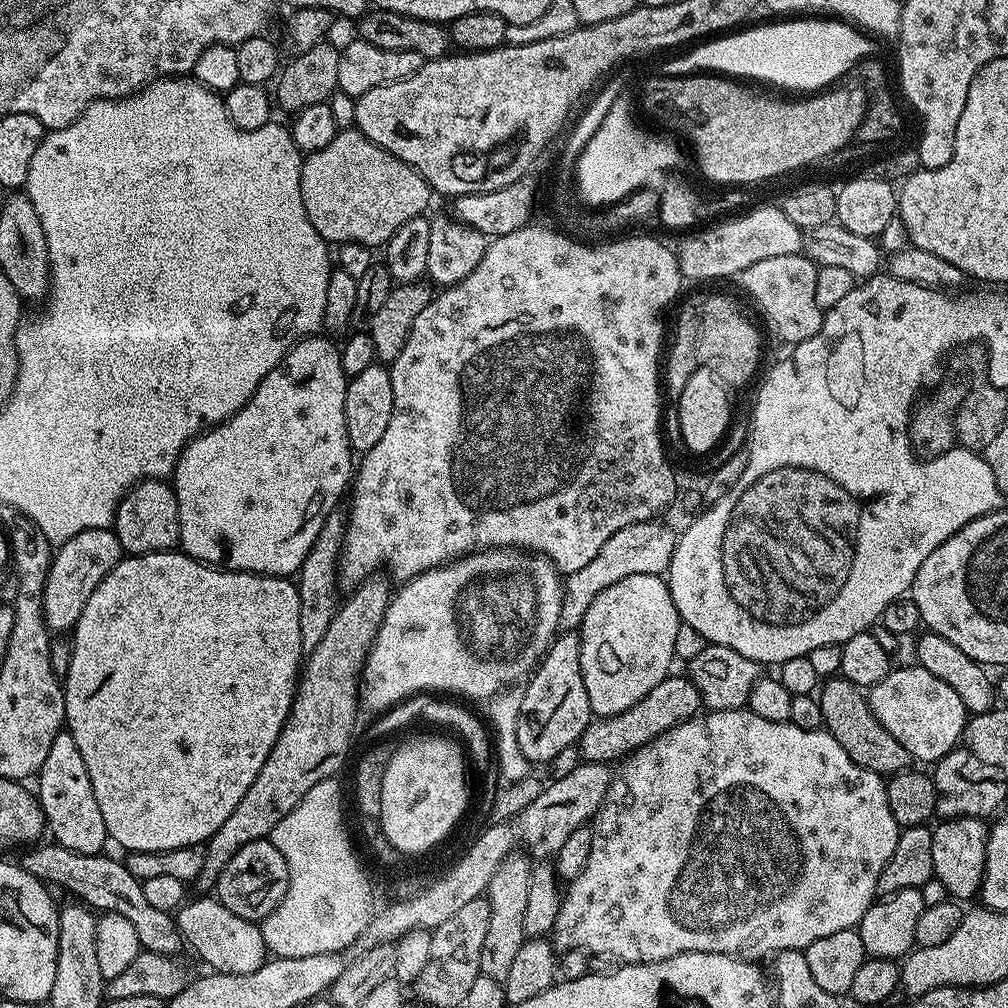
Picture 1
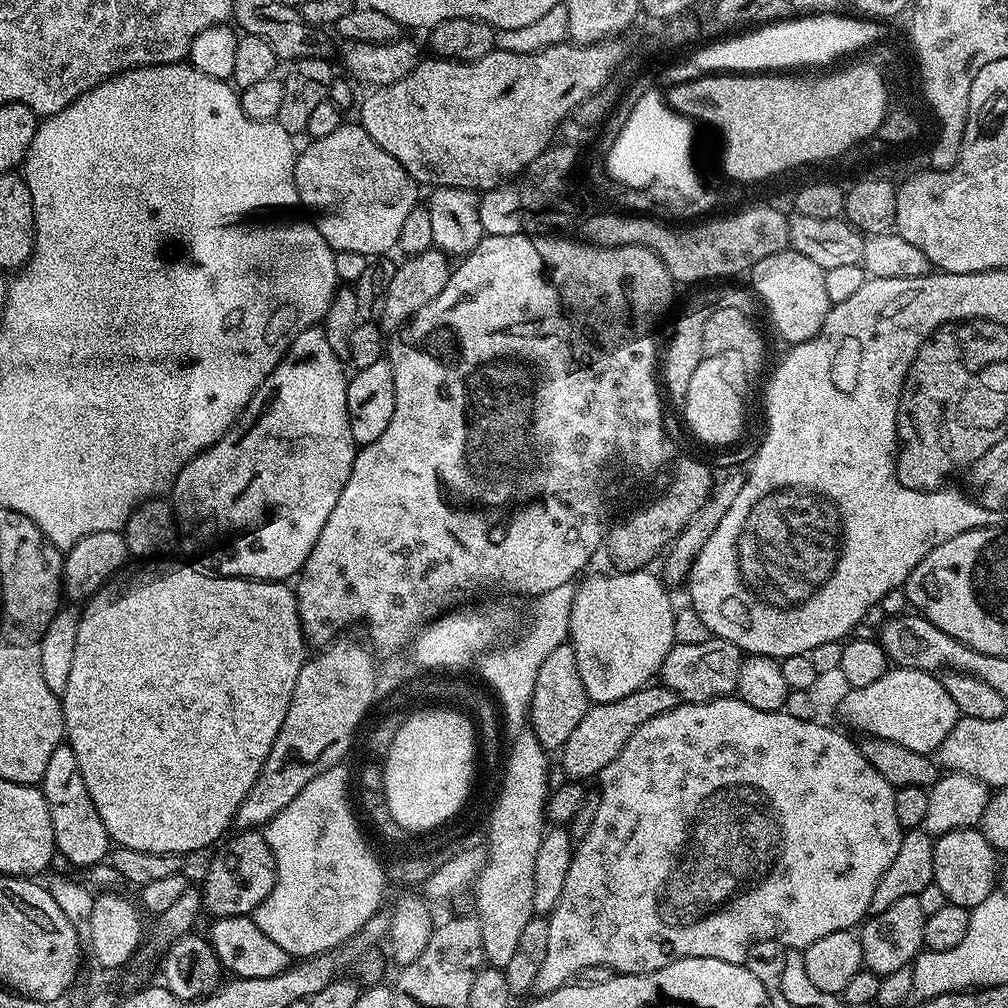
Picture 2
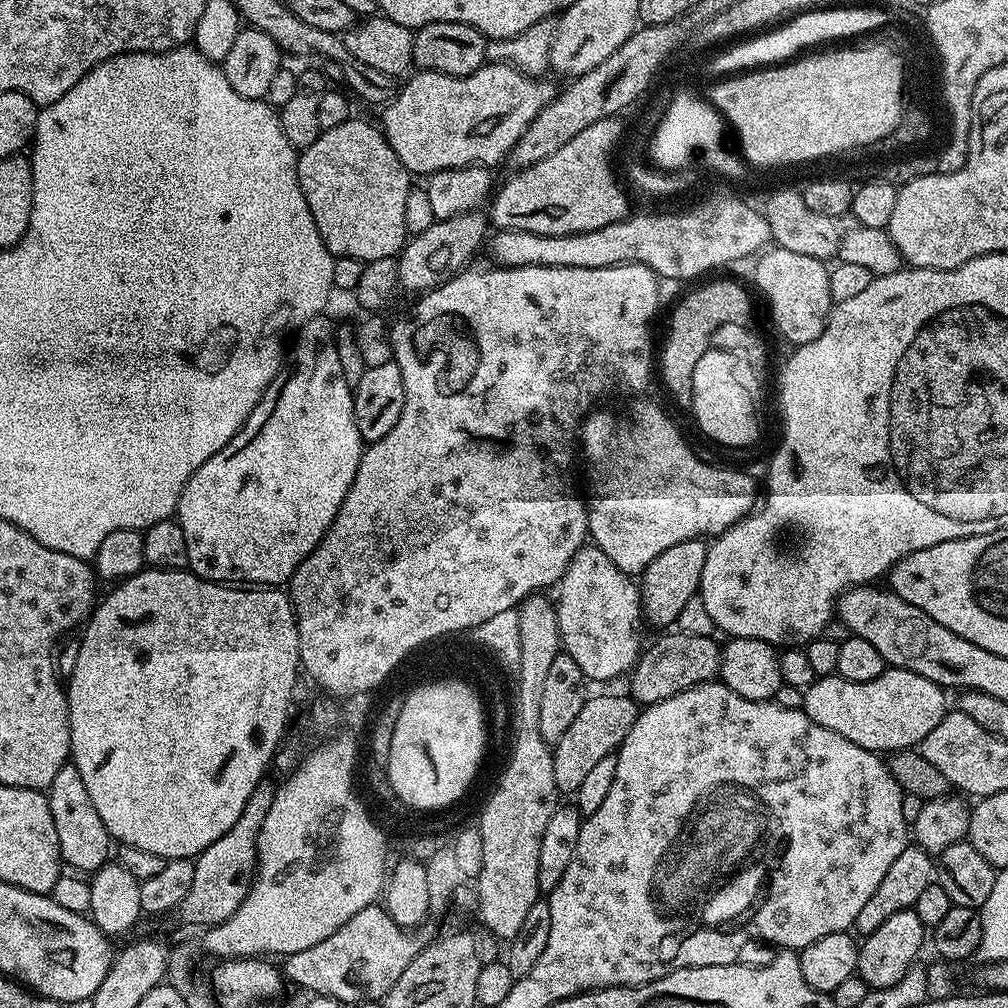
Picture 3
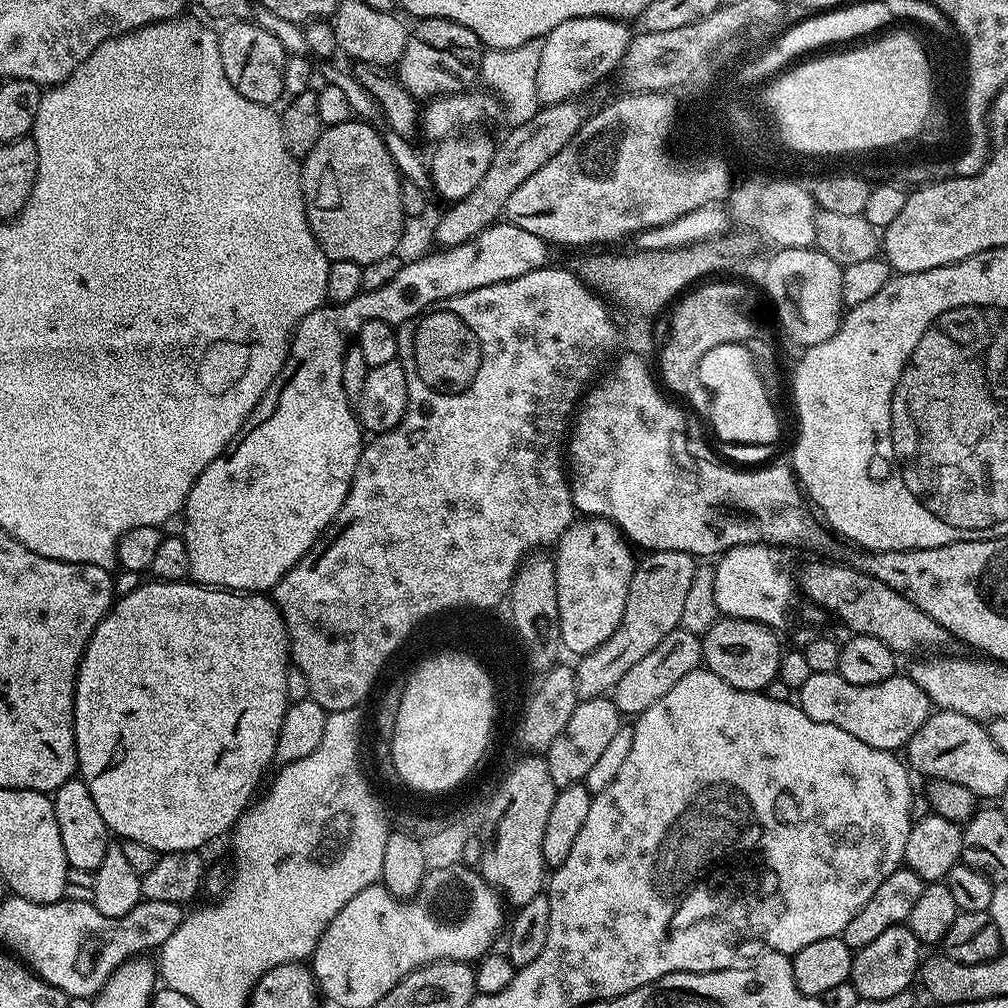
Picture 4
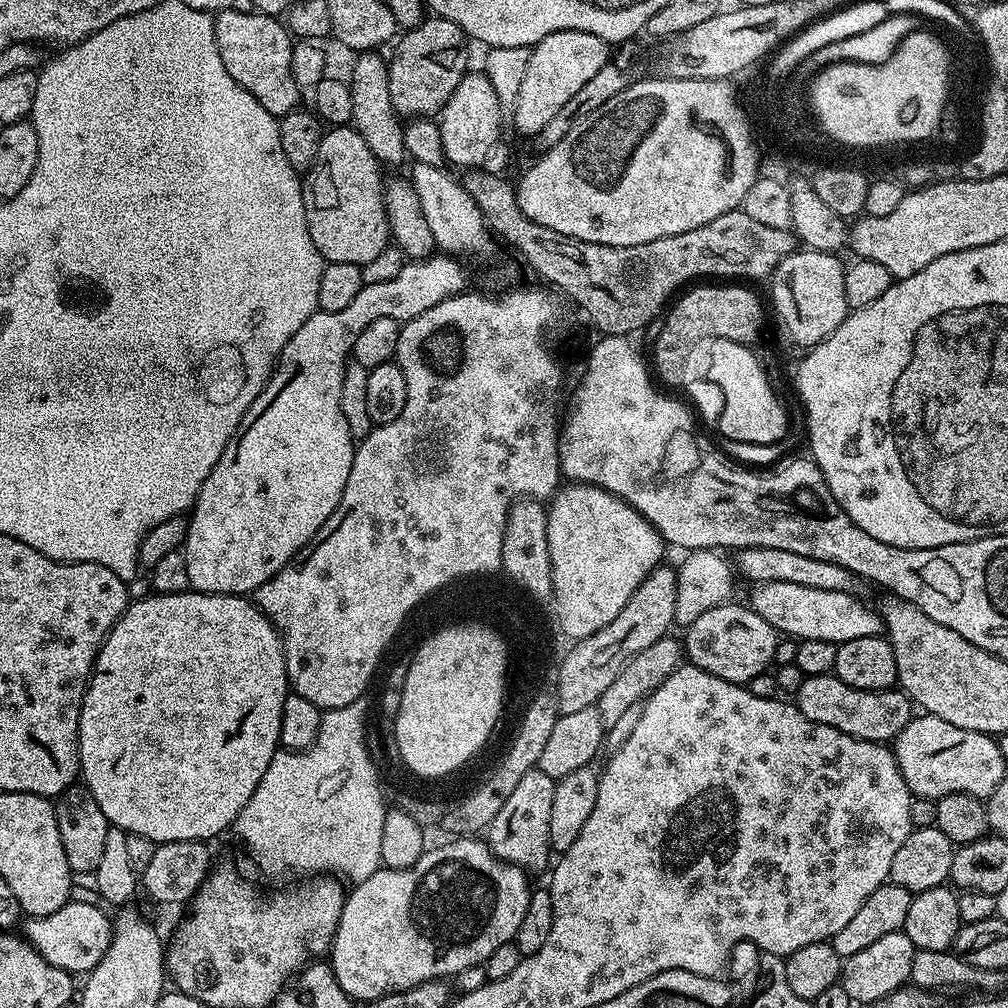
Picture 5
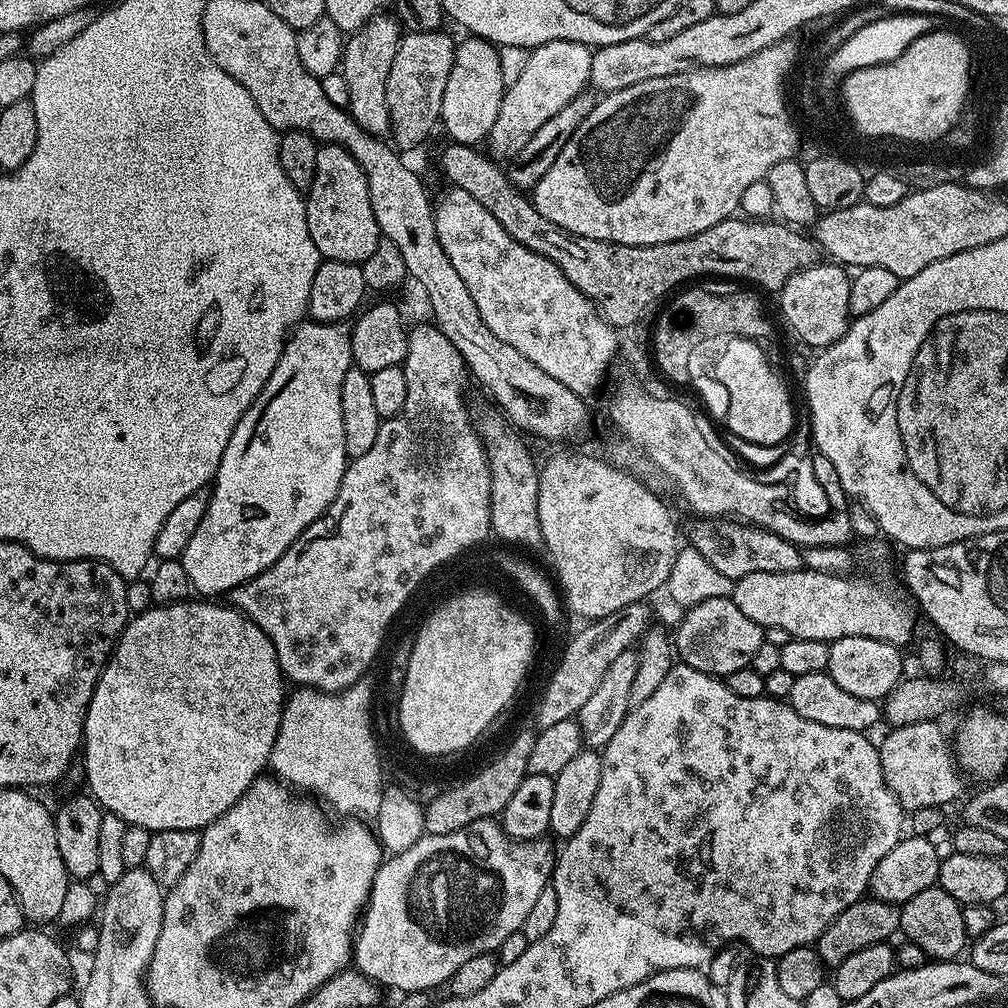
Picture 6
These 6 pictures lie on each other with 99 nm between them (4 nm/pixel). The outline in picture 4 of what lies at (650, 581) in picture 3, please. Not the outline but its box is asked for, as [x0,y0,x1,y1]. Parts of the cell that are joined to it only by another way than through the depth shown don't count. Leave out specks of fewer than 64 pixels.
[575,550,698,700]

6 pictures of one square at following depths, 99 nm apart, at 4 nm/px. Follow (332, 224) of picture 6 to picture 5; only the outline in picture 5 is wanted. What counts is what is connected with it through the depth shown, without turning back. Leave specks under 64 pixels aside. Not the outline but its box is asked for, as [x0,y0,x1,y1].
[304,126,389,266]

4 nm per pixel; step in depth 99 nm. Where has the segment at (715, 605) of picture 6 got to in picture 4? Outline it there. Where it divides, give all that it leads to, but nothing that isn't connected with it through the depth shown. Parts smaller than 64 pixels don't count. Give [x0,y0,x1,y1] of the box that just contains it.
[702,618,782,692]

